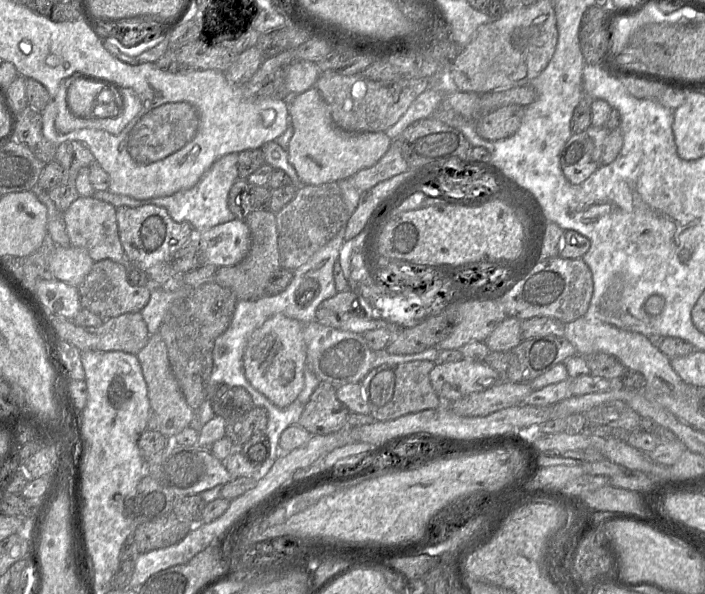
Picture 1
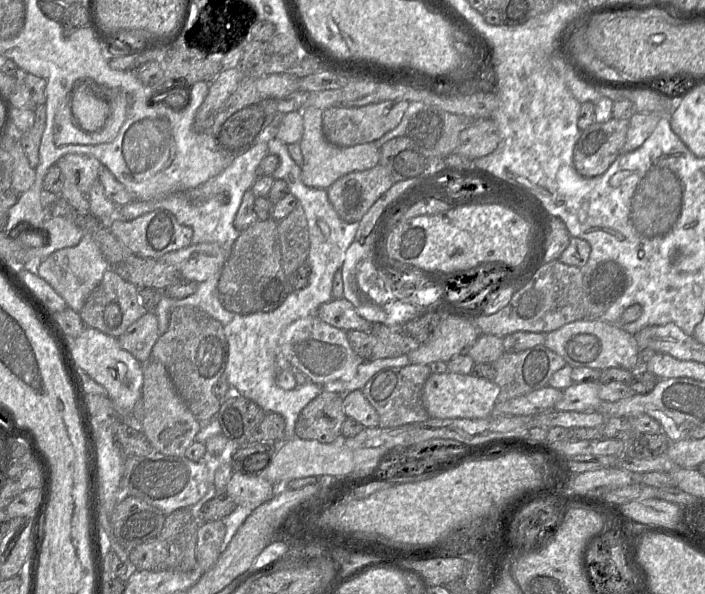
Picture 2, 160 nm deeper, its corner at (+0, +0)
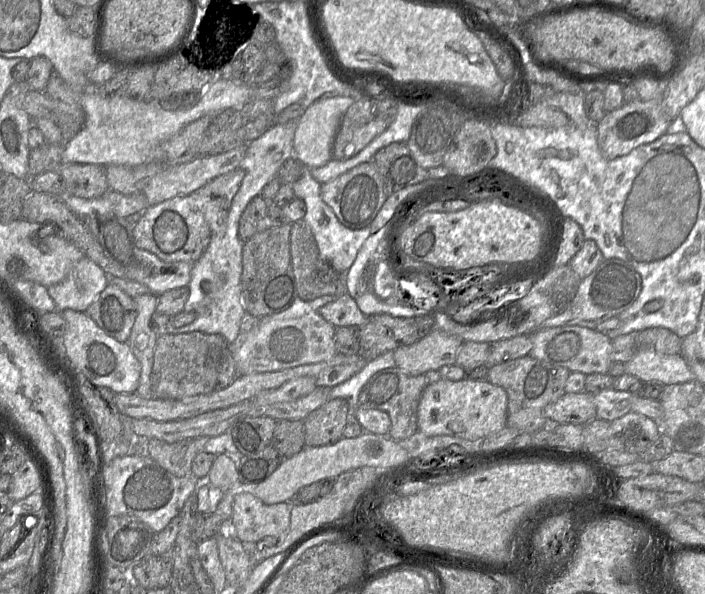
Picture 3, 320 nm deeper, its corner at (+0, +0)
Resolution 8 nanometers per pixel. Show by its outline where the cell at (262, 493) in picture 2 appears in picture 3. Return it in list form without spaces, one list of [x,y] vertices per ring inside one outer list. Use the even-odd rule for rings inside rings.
[[[241,492],[233,496],[231,520],[237,539],[241,542],[259,542],[266,537],[285,535],[290,525],[291,499],[276,504],[265,504],[256,496]]]

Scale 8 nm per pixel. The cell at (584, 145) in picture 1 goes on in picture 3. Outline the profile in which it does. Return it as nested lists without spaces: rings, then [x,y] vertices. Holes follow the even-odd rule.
[[[662,98],[624,103],[620,108],[605,114],[596,124],[597,143],[604,158],[612,160],[627,155],[638,146],[653,142],[667,133],[672,121],[665,117]]]

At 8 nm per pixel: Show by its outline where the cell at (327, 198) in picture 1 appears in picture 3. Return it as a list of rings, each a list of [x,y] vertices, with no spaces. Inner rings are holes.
[[[303,219],[291,224],[290,253],[300,299],[311,301],[324,295],[335,295],[335,282],[324,284],[318,279],[318,245],[311,228]]]

